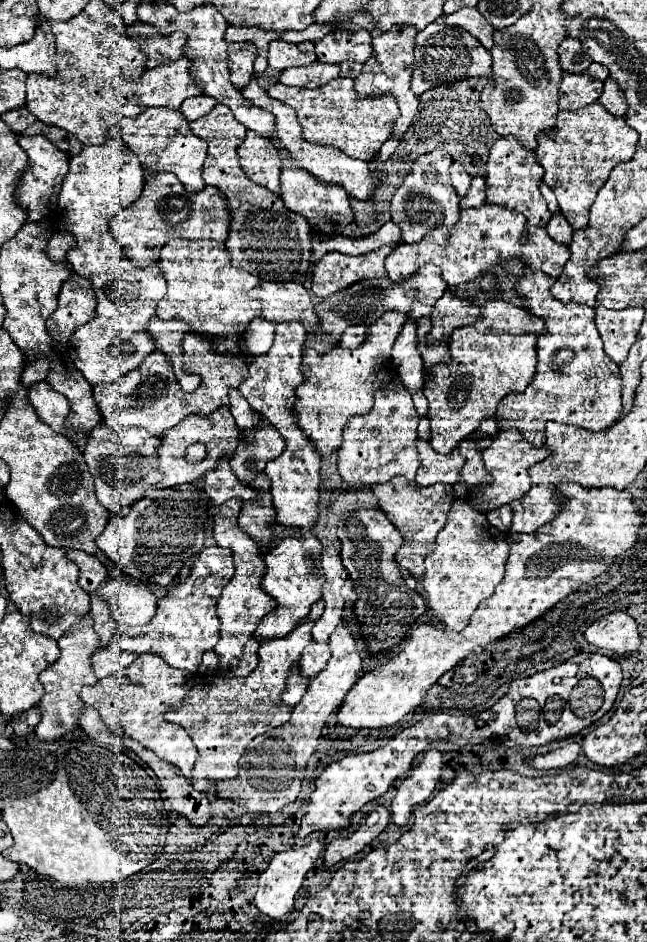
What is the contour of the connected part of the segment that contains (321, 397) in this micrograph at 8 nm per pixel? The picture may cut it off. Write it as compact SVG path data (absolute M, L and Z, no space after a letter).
M387 312L377 318L375 324L371 324L367 340L361 348L350 350L338 346L325 355L317 355L315 350L307 350L302 355L303 384L295 390L293 414L297 426L303 428L305 436L313 442L321 458L329 458L341 448L341 434L351 416L371 410L373 394L381 386L391 366L391 348L405 322L407 314Z

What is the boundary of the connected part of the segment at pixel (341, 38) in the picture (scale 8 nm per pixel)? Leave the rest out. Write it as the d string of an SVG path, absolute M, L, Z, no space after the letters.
M335 30L323 40L315 42L315 52L319 62L367 62L373 54L371 32L369 30Z

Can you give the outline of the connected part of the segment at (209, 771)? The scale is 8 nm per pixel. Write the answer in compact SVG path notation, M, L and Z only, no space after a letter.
M317 600L309 612L311 620L303 622L299 628L295 628L291 634L283 638L263 642L259 648L259 666L247 678L203 676L197 680L191 692L187 692L179 708L165 712L165 720L183 726L197 746L199 754L191 778L235 778L239 772L239 758L243 756L247 744L256 736L289 722L293 708L281 702L281 694L287 686L287 674L291 672L291 666L299 664L301 652L311 640L311 628L319 620L323 610L325 602Z

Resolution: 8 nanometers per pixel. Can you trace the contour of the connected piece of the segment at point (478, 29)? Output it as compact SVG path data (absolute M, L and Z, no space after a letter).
M461 8L461 10L445 16L443 20L449 22L451 26L459 26L459 28L465 28L467 32L471 32L487 50L493 48L493 28L487 22L487 18L483 14L479 14L477 8Z

